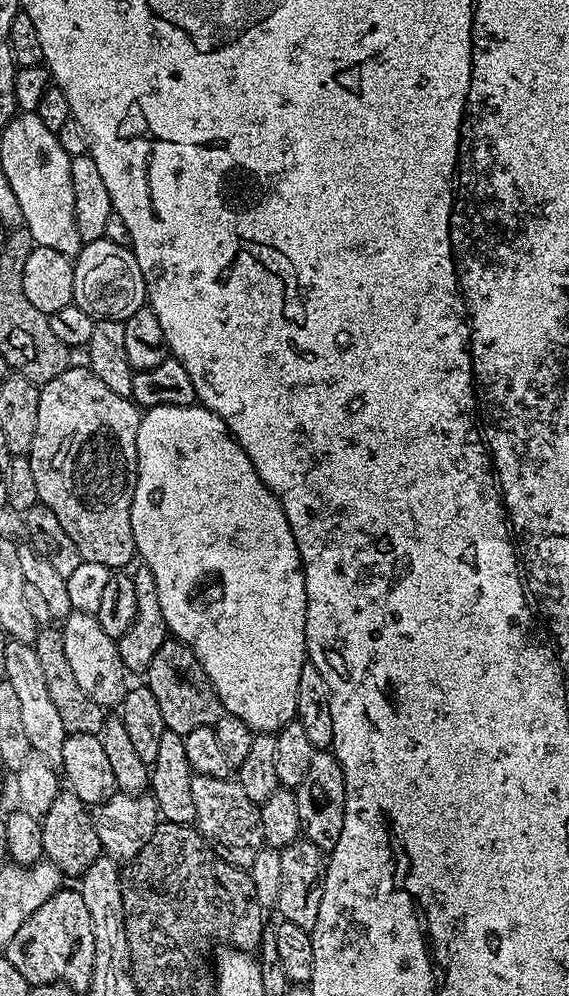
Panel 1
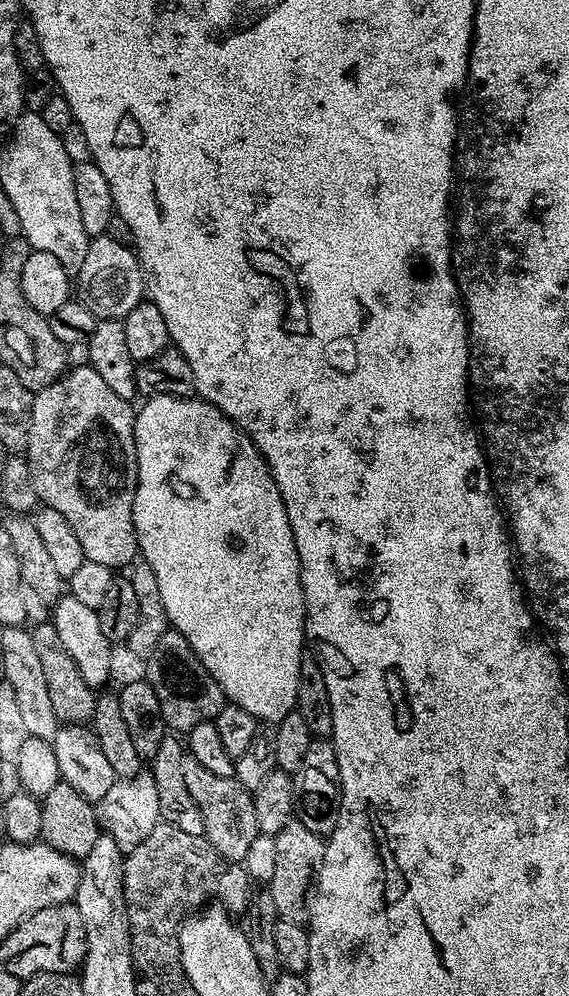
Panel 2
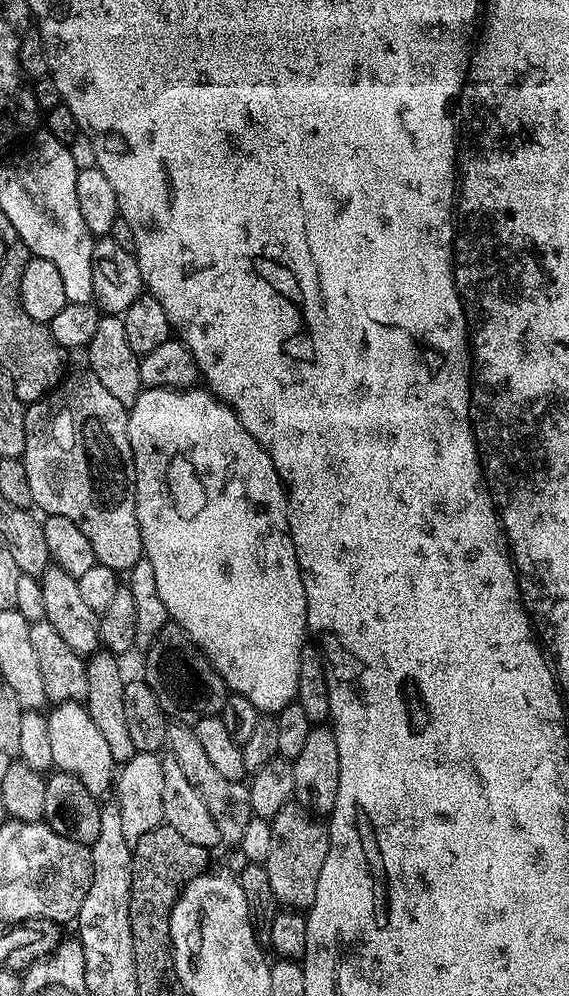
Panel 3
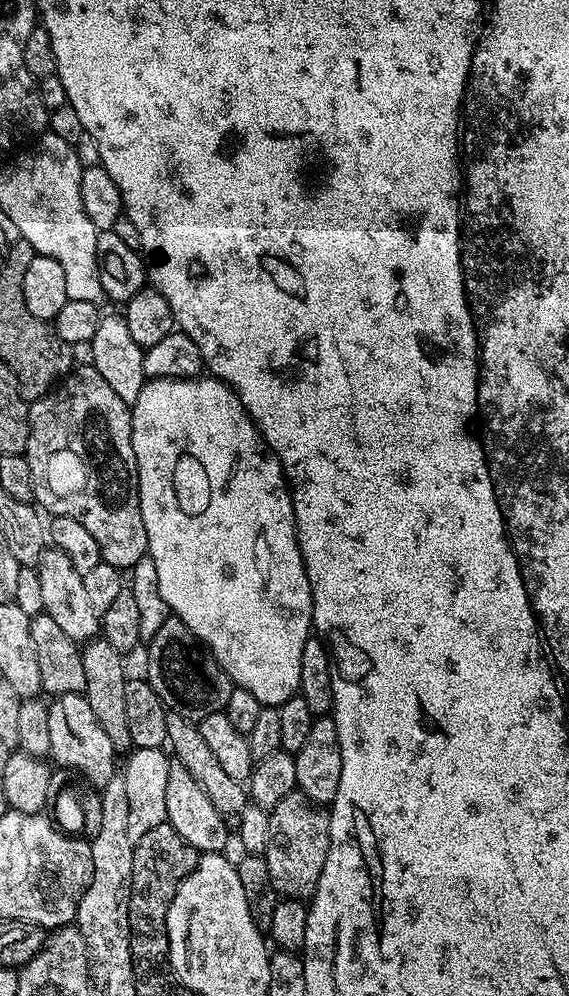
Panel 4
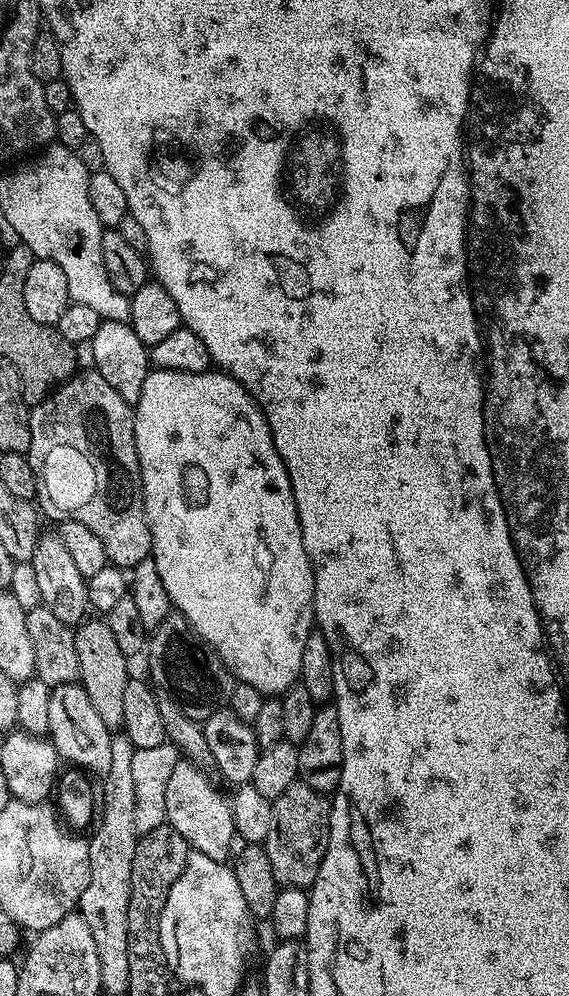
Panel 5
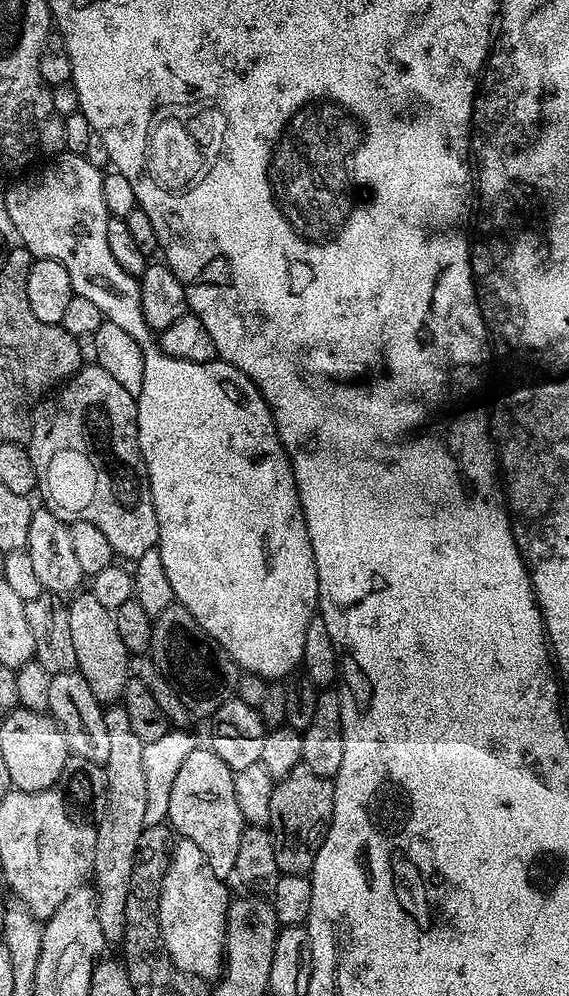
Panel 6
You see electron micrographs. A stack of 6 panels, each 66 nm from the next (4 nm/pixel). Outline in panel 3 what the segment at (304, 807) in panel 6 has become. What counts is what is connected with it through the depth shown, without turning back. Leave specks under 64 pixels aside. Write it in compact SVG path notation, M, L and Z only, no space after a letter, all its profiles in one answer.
M295 802L282 806L282 810L278 810L270 823L270 854L266 861L270 890L274 892L277 905L288 910L307 910L314 902L314 894L318 890L318 874L328 853L325 825L313 818L307 808L301 808Z

